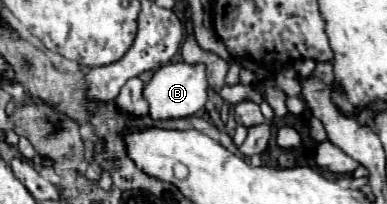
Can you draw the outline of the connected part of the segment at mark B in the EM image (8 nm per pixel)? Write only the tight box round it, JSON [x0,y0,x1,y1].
[144,62,208,120]

